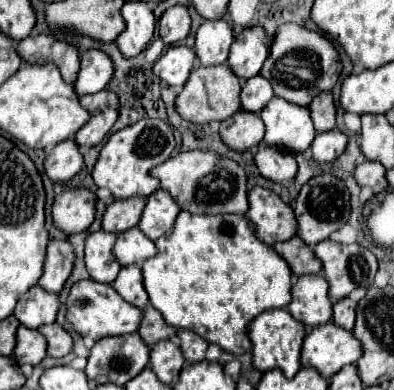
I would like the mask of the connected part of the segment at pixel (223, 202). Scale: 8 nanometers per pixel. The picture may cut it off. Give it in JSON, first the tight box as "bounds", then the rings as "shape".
{"bounds":[151,150,249,214],"shape":[[[213,150],[181,152],[175,158],[155,166],[151,176],[159,178],[161,188],[167,190],[183,210],[193,214],[245,214],[249,208],[245,170],[235,160],[219,156]]]}

